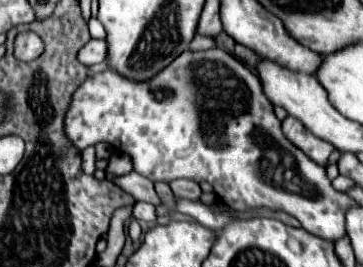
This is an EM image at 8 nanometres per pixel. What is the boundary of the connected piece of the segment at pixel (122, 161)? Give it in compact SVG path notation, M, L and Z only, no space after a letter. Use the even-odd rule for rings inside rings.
M115 153L109 157L109 165L107 165L107 173L113 173L113 175L125 175L133 169L133 163L129 159L129 155L125 153Z

